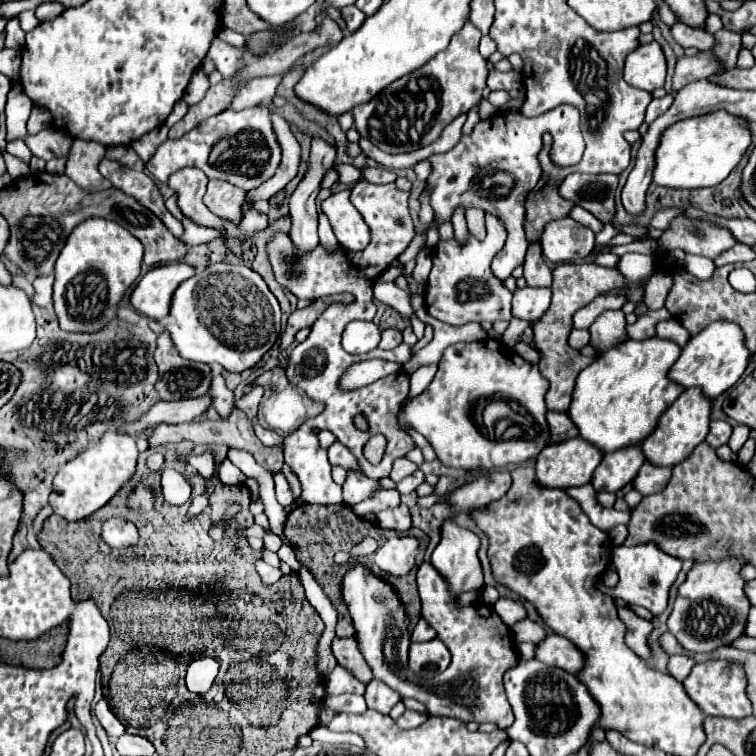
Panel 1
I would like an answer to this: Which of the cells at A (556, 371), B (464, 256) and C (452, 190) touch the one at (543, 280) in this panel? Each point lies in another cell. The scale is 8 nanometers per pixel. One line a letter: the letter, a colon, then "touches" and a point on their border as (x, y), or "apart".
A: touches (553, 278)
B: apart
C: touches (526, 255)

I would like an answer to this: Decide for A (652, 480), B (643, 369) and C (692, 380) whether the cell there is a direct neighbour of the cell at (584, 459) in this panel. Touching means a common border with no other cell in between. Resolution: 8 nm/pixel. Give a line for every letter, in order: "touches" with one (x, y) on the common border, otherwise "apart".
A: apart
B: touches (592, 443)
C: apart

